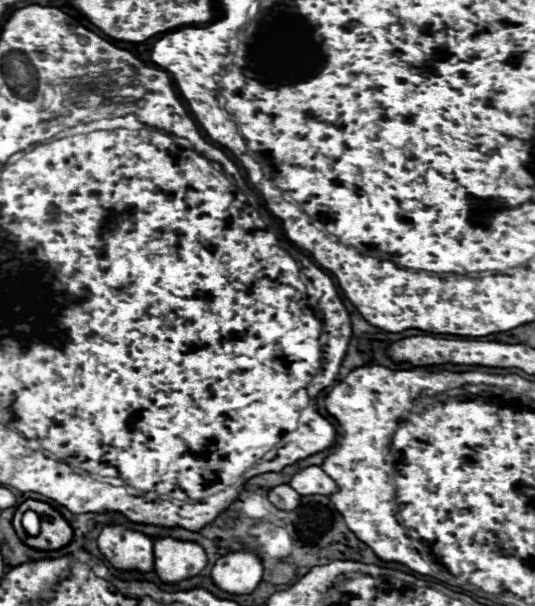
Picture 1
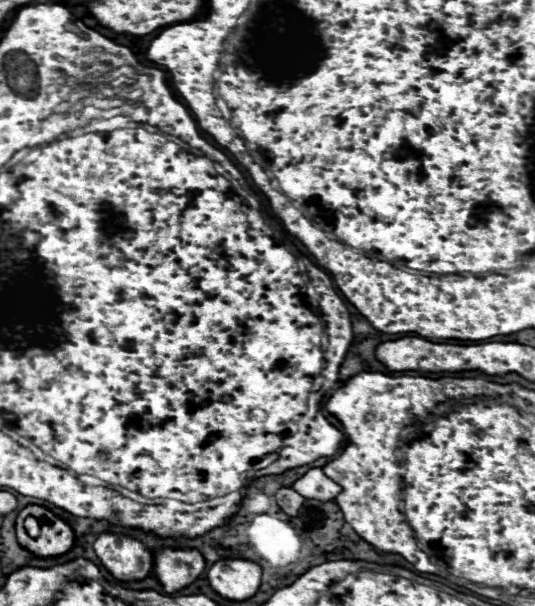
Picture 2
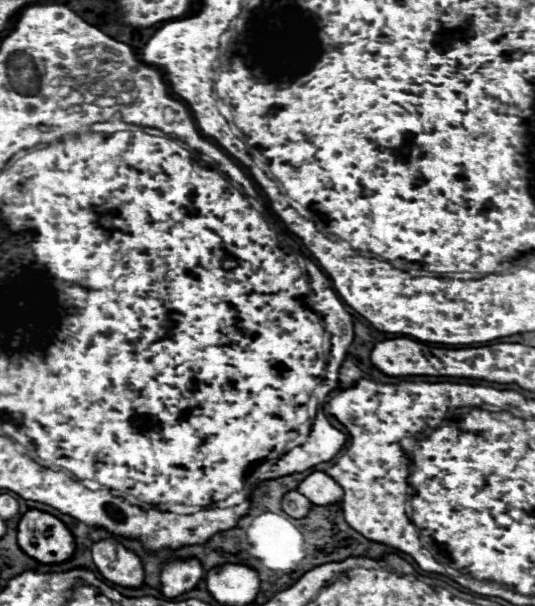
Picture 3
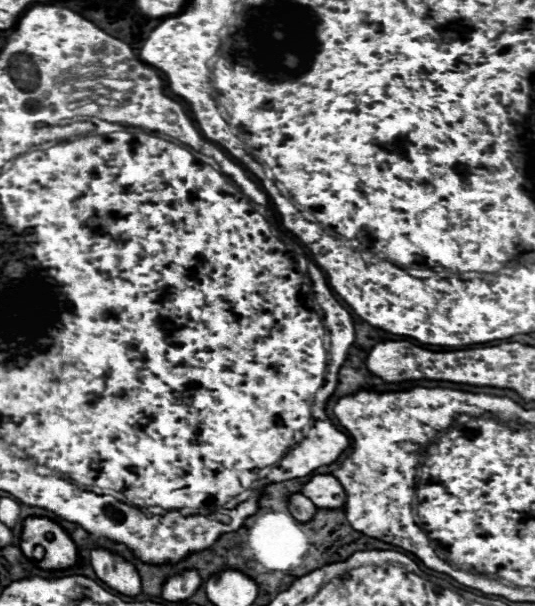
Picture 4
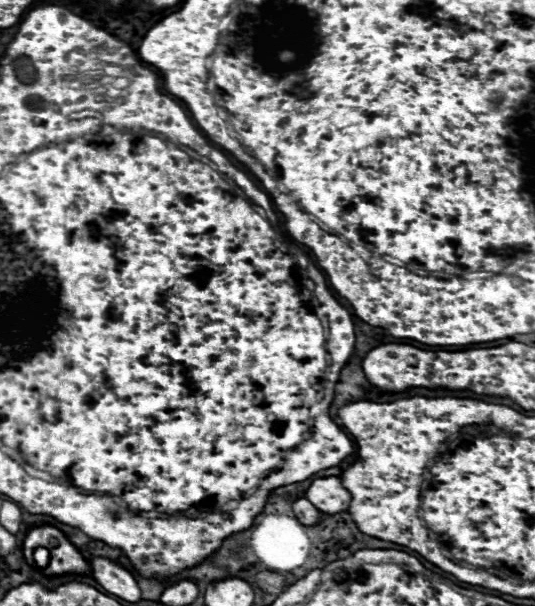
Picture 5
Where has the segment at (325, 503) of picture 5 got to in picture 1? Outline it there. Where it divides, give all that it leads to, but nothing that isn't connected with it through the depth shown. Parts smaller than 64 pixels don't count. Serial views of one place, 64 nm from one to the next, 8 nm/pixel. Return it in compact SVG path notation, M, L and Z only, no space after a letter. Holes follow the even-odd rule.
M308 466L300 472L296 472L290 480L290 486L298 492L298 494L332 494L338 486L336 482L326 476L326 472L320 466Z

